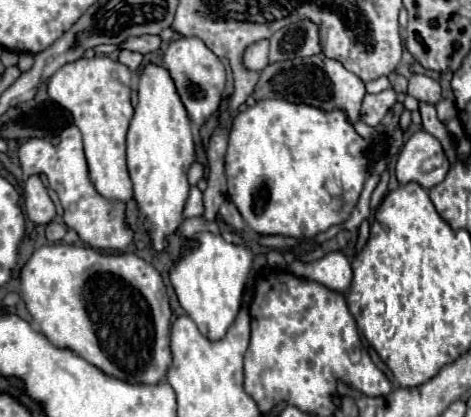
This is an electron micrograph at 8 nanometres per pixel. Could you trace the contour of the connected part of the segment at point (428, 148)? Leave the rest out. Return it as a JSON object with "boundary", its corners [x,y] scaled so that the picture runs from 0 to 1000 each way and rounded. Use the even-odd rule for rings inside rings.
{"boundary":[[[883,314],[862,343],[858,343],[841,386],[841,429],[849,444],[862,439],[887,439],[900,453],[917,453],[921,444],[938,439],[938,429],[951,415],[951,381],[943,376],[938,396],[921,405],[917,415],[896,415],[892,396],[921,376],[943,372],[943,357],[926,329],[917,329],[909,314]]]}

